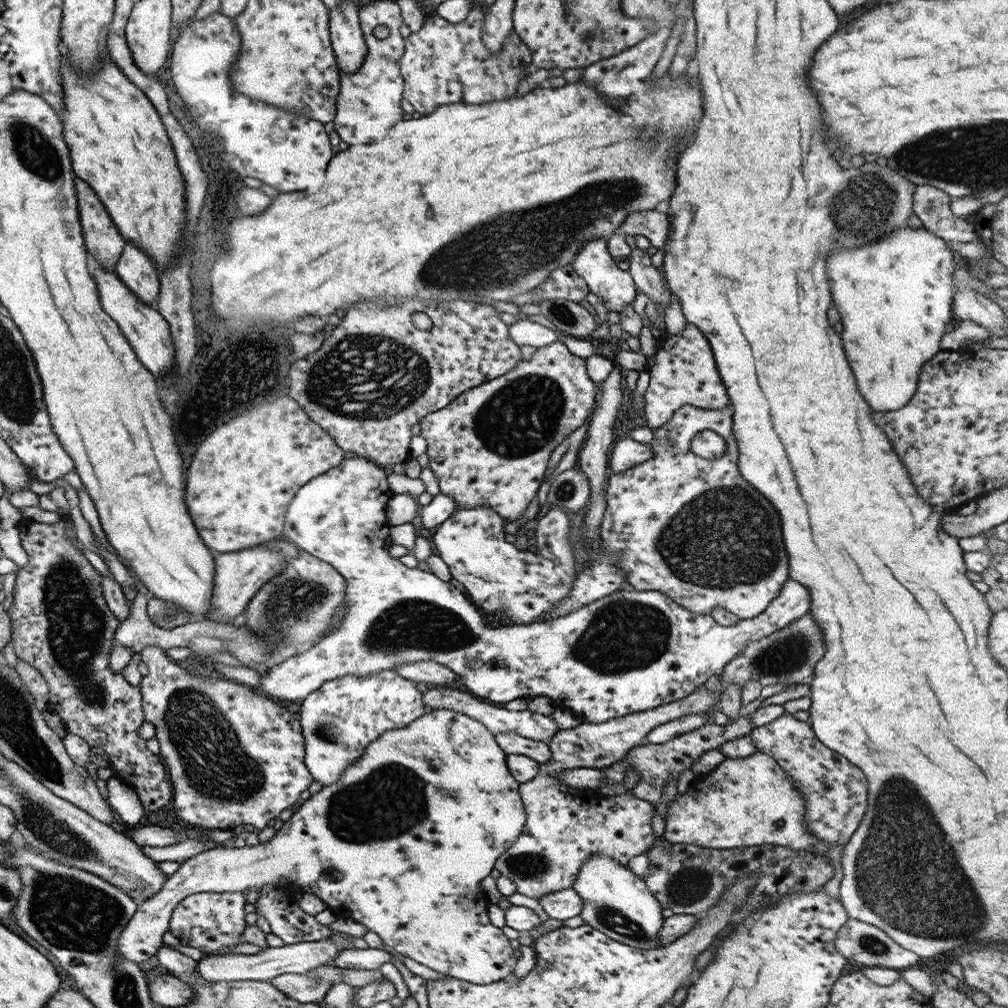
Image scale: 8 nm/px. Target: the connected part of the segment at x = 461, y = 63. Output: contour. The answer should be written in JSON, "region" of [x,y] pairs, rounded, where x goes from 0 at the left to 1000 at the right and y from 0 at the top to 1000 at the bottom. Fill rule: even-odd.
{"region":[[[469,3],[463,16],[453,24],[431,13],[420,19],[416,30],[400,39],[401,51],[394,65],[401,81],[399,98],[410,105],[411,111],[423,115],[439,104],[477,104],[500,99],[511,93],[515,79],[527,71],[527,52],[509,29],[493,54],[483,52],[477,40],[481,9]]]}

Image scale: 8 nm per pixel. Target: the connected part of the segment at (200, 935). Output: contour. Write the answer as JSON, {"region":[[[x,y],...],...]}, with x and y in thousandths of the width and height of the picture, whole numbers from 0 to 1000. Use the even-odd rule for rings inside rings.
{"region":[[[239,884],[197,885],[184,889],[170,904],[165,925],[174,929],[180,938],[189,938],[208,947],[221,946],[225,940],[242,936],[239,929],[245,919],[241,904],[243,897]]]}

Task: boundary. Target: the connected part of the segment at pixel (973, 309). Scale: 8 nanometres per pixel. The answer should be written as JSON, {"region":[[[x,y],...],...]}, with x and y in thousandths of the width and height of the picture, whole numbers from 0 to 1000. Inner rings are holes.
{"region":[[[947,261],[947,267],[945,267],[945,278],[947,278],[947,284],[949,284],[949,289],[945,291],[945,302],[944,302],[944,312],[946,316],[951,318],[965,318],[969,322],[973,322],[981,328],[981,333],[999,333],[995,331],[995,326],[997,326],[997,312],[995,312],[995,307],[991,305],[985,298],[972,293],[967,288],[967,280],[961,274],[961,270],[955,264]]]}

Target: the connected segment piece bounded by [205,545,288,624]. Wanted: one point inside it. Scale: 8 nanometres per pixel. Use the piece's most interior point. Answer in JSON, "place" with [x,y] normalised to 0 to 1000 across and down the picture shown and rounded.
{"place":[236,571]}

